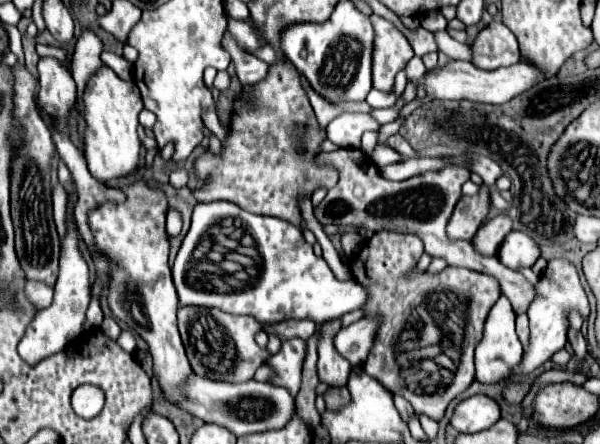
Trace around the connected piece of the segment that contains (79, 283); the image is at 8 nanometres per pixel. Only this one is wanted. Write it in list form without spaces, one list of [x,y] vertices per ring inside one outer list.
[[[73,189],[73,193],[69,193],[69,211],[67,211],[67,233],[61,241],[61,257],[59,257],[59,279],[55,283],[55,297],[53,297],[53,305],[47,309],[41,309],[37,313],[37,317],[31,321],[29,329],[25,331],[25,337],[19,343],[19,355],[23,361],[27,361],[29,365],[37,365],[39,361],[43,361],[45,357],[61,351],[63,347],[67,347],[73,339],[77,339],[83,333],[83,325],[85,325],[85,313],[91,301],[91,273],[89,273],[89,265],[85,261],[85,257],[81,255],[79,249],[79,235],[77,235],[77,225],[73,221],[73,209],[77,205],[77,191]]]

